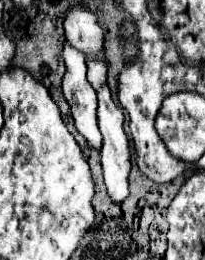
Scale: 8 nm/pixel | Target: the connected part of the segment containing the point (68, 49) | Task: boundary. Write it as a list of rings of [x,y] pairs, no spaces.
[[[67,41],[63,45],[63,61],[65,61],[65,77],[63,77],[63,97],[71,105],[71,115],[75,119],[77,131],[93,145],[101,149],[101,133],[97,127],[97,95],[87,79],[85,55],[75,51]]]

